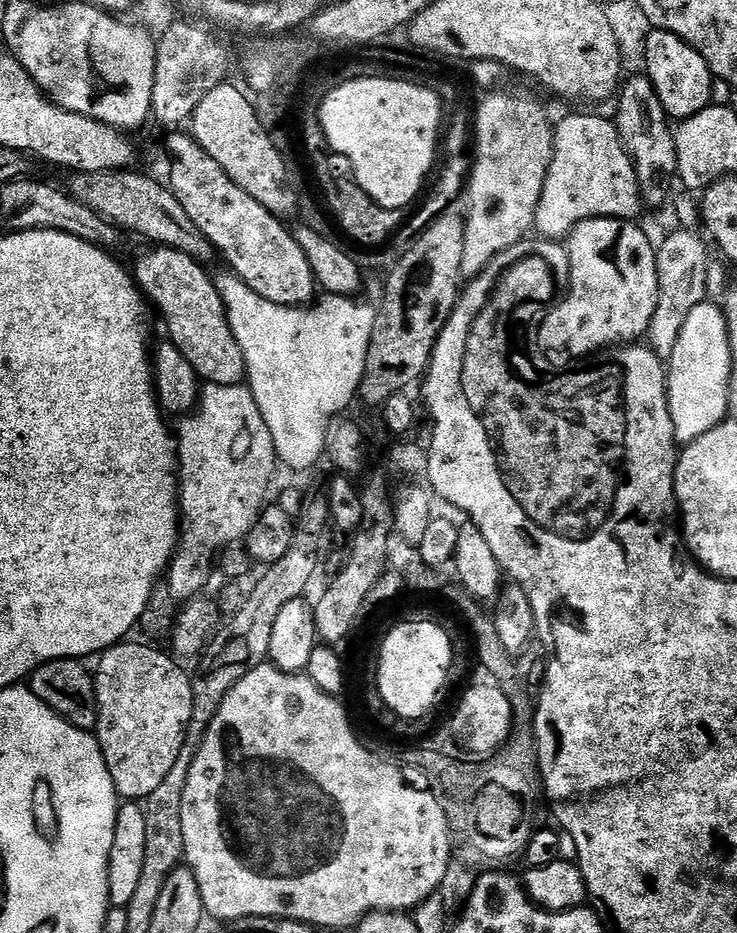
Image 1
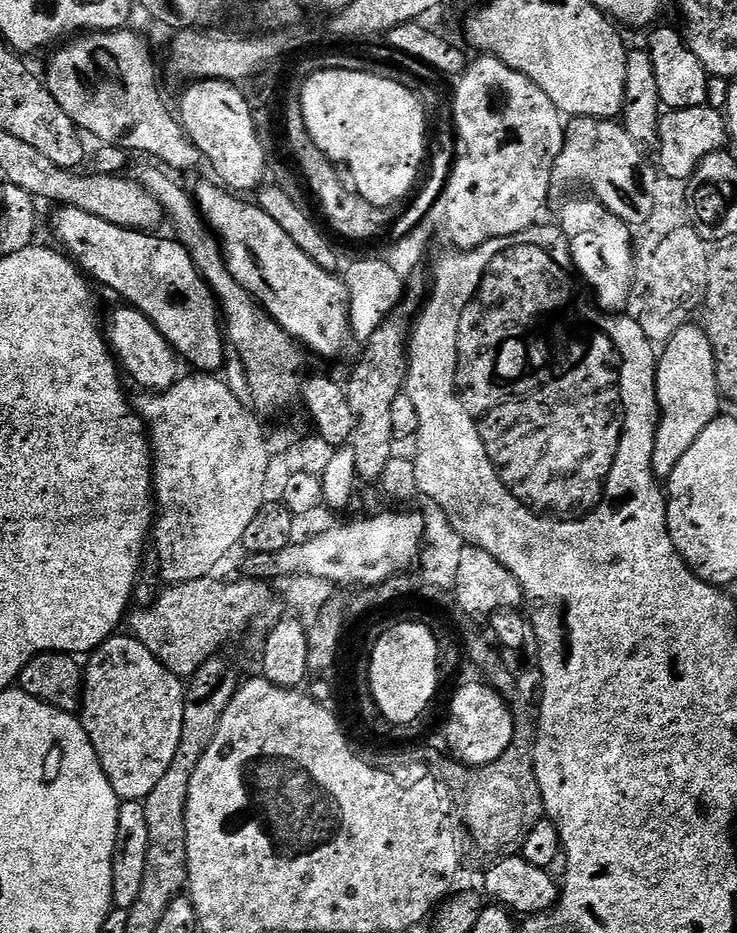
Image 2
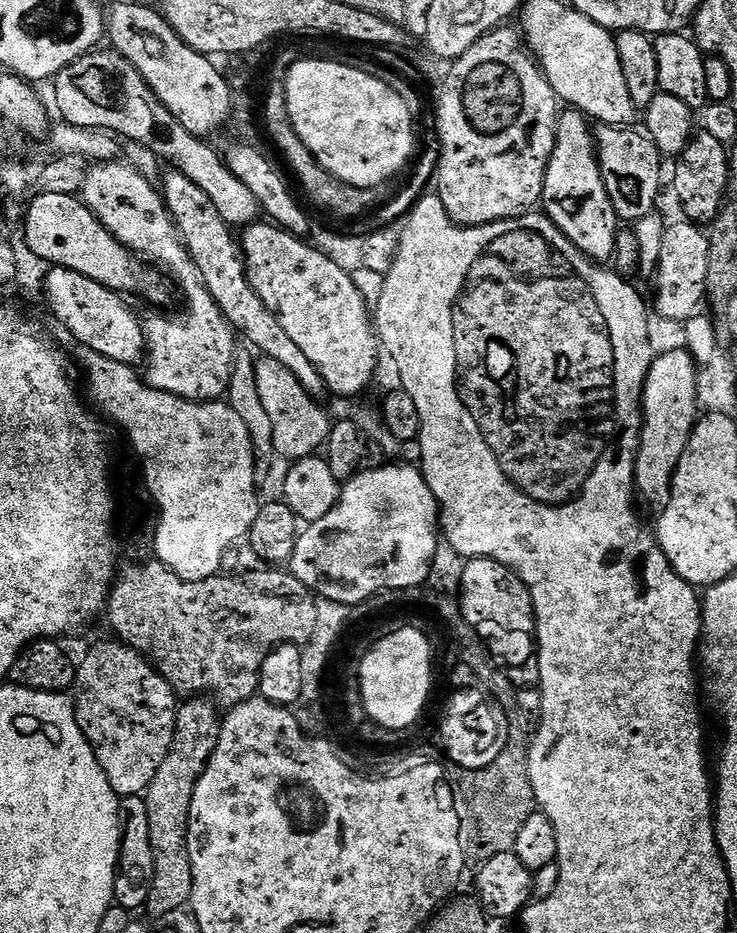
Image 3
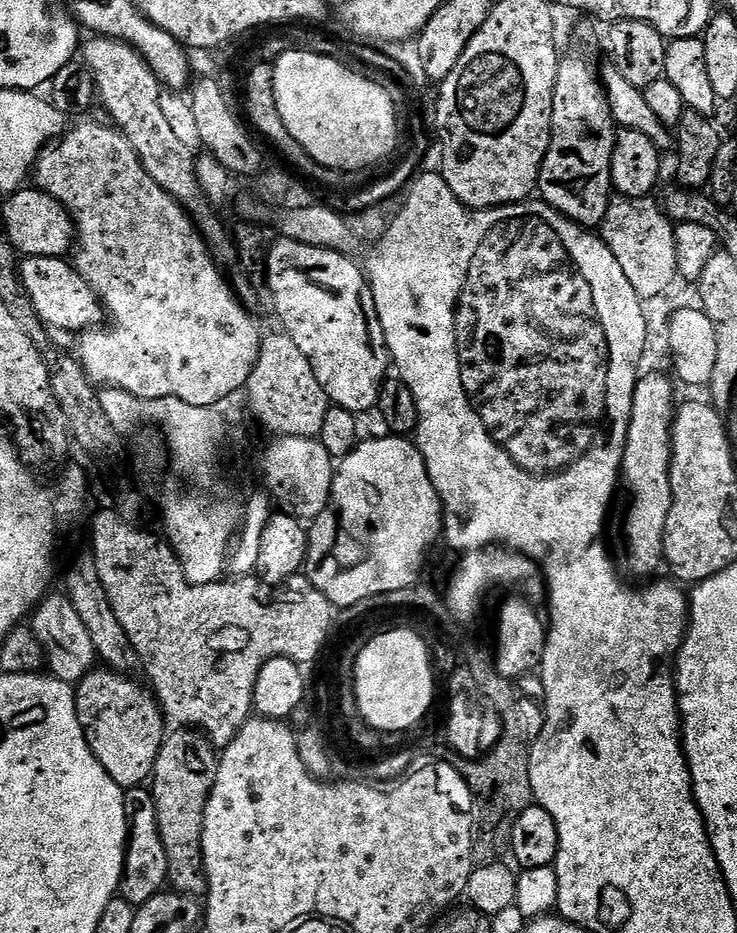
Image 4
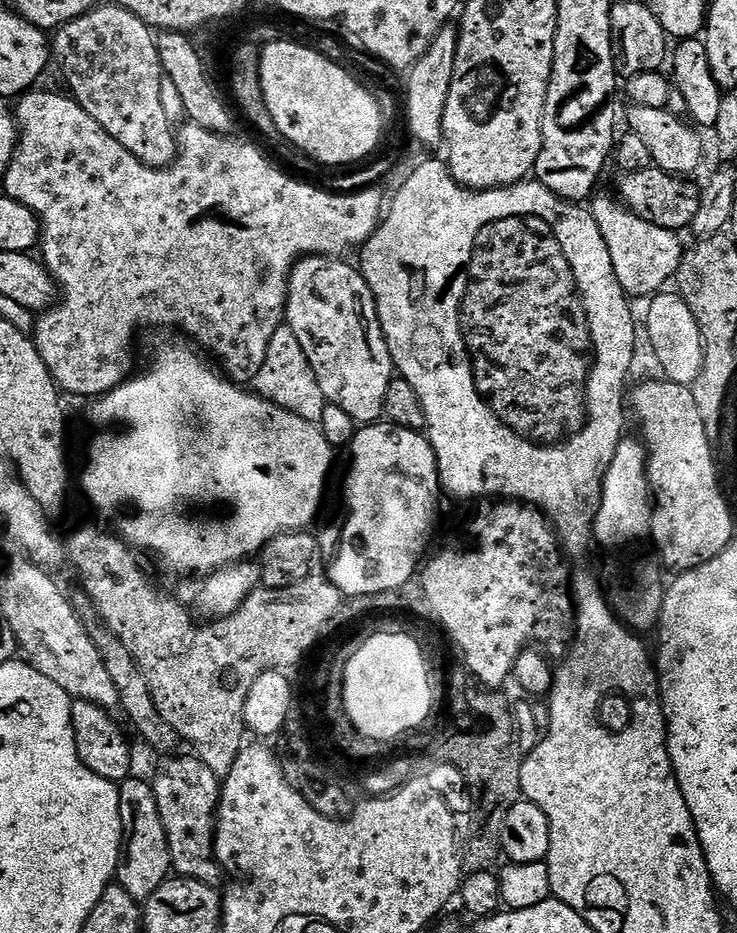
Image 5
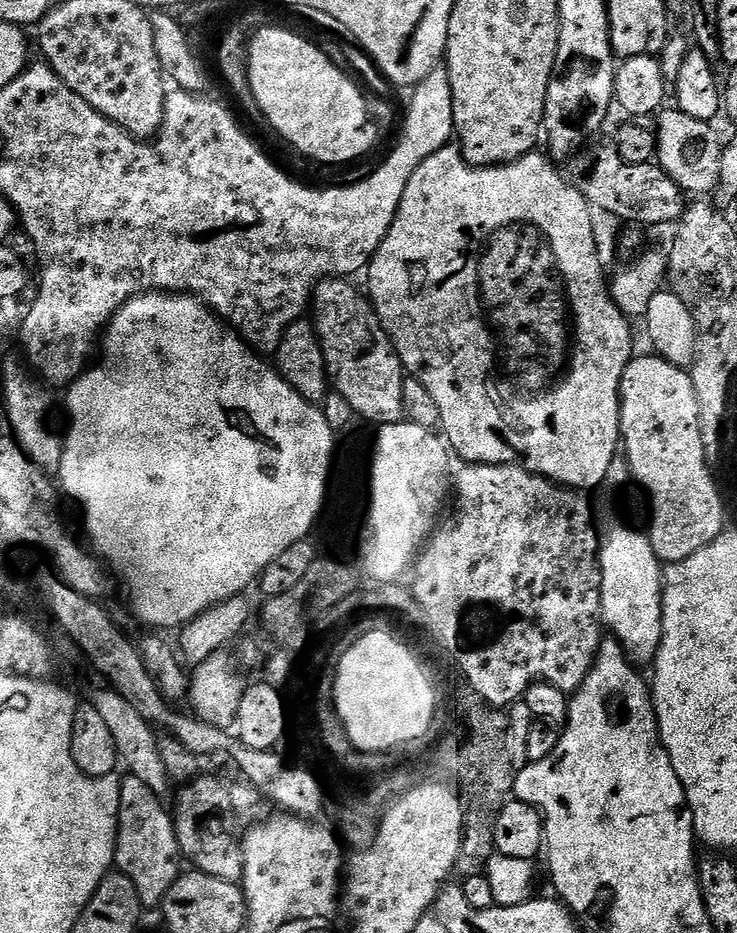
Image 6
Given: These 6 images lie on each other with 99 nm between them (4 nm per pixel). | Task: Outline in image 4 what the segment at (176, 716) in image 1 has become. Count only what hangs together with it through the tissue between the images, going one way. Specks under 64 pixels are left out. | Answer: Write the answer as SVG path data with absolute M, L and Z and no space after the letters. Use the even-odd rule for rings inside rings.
M100 666L82 677L75 685L76 713L78 722L86 734L86 742L98 758L98 762L102 762L106 774L110 774L116 785L125 790L139 788L151 777L154 762L158 758L158 750L163 746L166 735L164 729L166 717L160 708L160 702L143 683L141 684L131 675L121 675L119 672Z

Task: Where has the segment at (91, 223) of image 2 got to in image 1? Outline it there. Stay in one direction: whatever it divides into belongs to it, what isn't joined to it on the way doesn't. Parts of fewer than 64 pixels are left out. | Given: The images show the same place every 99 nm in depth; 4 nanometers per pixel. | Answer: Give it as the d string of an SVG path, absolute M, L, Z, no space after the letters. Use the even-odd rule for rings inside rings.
M153 247L136 260L134 283L144 293L147 303L160 311L168 327L171 343L182 350L186 362L201 381L222 386L239 385L245 379L242 350L228 325L228 315L208 268L176 249Z

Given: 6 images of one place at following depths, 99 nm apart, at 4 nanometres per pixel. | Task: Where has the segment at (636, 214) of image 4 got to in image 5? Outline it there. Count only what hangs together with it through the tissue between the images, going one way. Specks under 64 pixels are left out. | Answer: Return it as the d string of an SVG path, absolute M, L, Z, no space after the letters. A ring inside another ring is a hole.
M599 193L590 204L590 211L598 223L598 230L610 251L615 277L629 297L651 297L659 293L679 272L684 245L675 231L664 229L642 218L617 201L611 194Z

